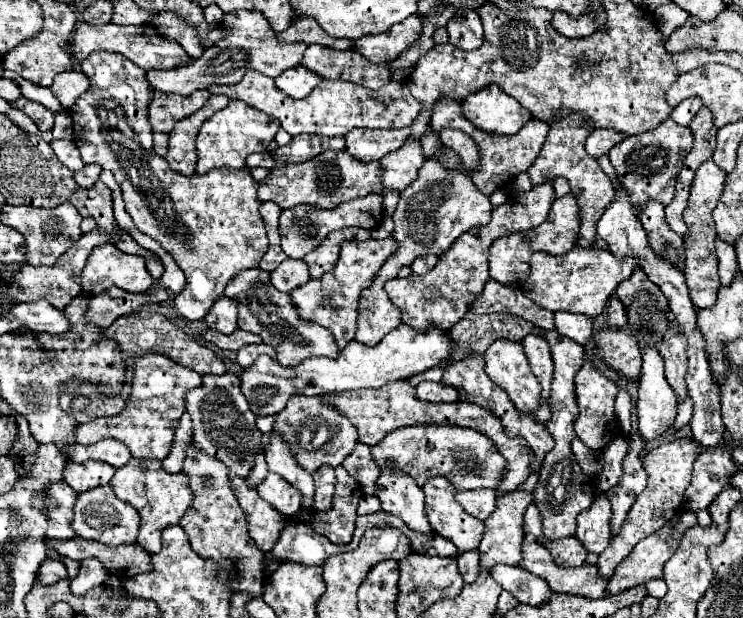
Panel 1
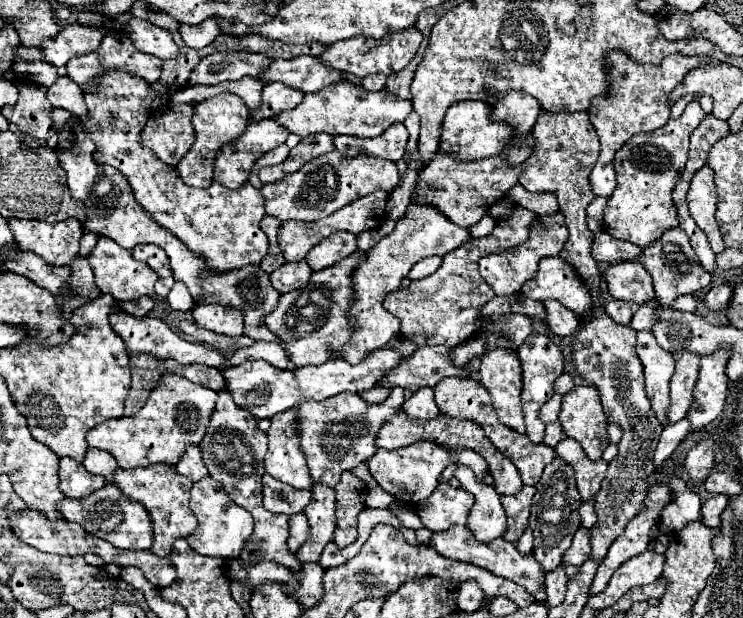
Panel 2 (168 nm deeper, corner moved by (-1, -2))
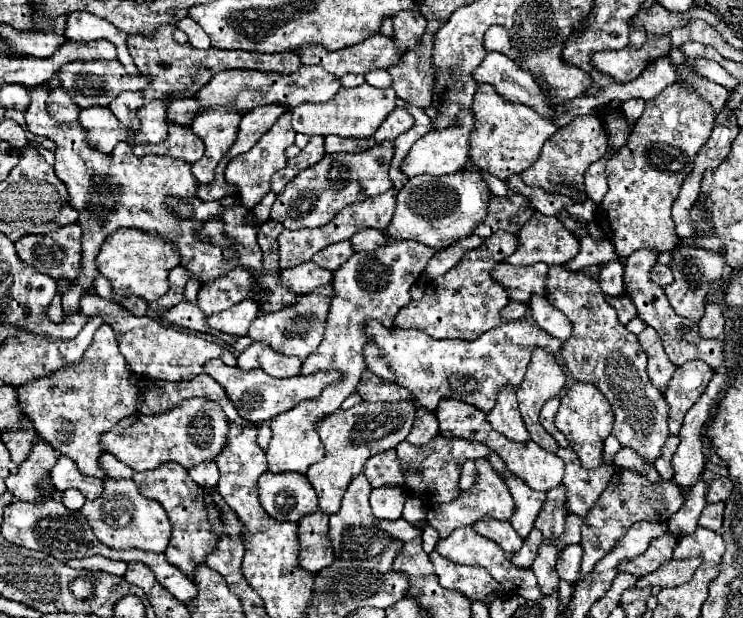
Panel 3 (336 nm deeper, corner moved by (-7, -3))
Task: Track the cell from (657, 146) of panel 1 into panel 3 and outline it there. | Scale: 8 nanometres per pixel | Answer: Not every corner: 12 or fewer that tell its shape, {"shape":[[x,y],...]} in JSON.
{"shape":[[687,85],[645,103],[595,221],[619,257],[673,251],[671,205],[717,113]]}

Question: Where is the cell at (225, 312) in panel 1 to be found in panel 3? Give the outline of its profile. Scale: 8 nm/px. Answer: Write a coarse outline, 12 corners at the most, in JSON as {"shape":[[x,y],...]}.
{"shape":[[241,301],[207,319],[211,329],[247,335],[259,305]]}

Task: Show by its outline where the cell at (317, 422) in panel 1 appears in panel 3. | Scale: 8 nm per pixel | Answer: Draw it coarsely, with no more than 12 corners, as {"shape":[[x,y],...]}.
{"shape":[[413,401],[359,403],[317,423],[325,459],[307,471],[333,515],[369,457],[395,449]]}

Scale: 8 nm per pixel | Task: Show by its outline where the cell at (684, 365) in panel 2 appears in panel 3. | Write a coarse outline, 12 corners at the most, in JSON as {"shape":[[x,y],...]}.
{"shape":[[703,361],[675,369],[667,389],[669,433],[677,435],[713,369]]}

